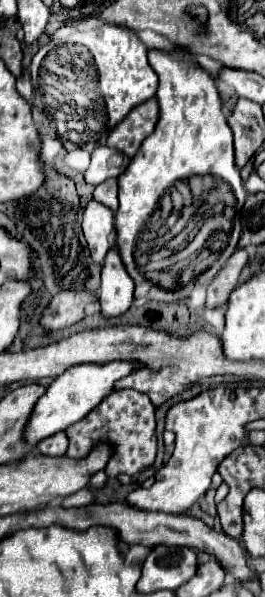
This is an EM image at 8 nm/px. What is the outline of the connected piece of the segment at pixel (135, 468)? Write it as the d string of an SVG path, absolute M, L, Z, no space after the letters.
M124 389L114 391L112 395L104 397L98 407L94 407L92 413L88 413L84 419L68 427L64 433L70 439L70 447L66 451L68 457L86 457L98 441L106 439L114 443L114 457L110 459L106 467L108 477L118 477L120 473L136 475L142 469L148 469L154 463L156 457L156 421L154 421L154 405L150 403L148 395Z

